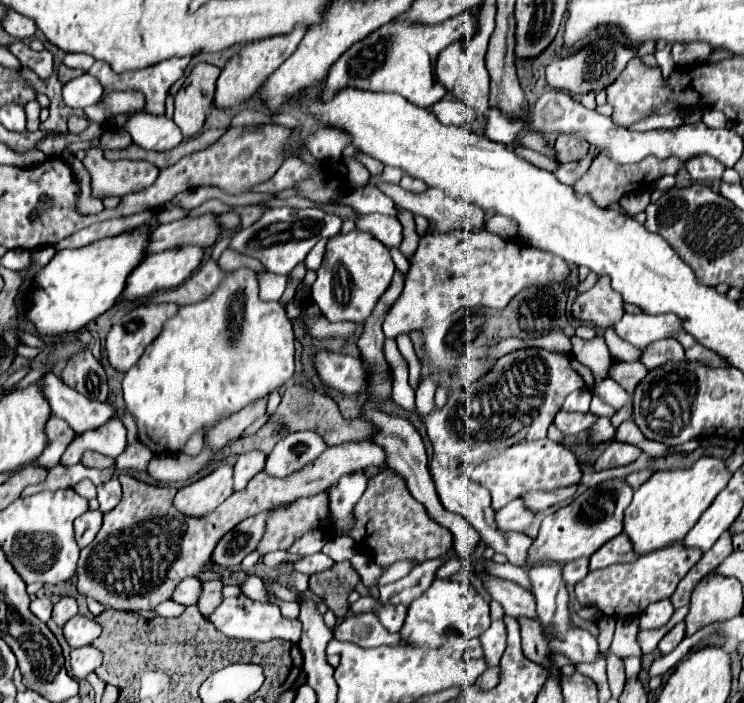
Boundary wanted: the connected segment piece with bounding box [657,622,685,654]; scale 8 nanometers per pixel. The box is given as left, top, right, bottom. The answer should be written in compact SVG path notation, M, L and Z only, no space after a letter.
M681 622L681 624L677 624L671 632L667 632L667 634L663 636L663 640L659 642L657 650L659 650L661 654L669 654L669 652L673 652L673 650L677 648L677 644L679 644L683 638L685 638L685 624Z

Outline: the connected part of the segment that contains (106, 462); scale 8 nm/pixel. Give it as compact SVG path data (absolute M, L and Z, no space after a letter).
M85 452L83 464L91 466L91 468L111 468L111 466L115 466L115 460L107 458L107 456L101 456L97 452Z

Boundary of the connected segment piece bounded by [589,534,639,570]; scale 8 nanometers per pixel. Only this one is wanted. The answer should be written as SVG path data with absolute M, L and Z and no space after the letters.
M619 534L619 536L615 536L613 540L609 540L605 546L601 546L601 548L591 556L589 568L591 568L591 570L597 570L597 568L611 566L611 564L633 562L635 558L639 558L639 556L633 552L631 540L629 540L625 534Z

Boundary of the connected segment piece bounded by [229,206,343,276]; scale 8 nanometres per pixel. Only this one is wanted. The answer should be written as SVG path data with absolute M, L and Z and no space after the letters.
M319 206L297 210L297 208L271 208L265 210L263 216L251 224L249 228L241 228L233 240L229 242L229 248L243 254L257 258L269 272L287 276L299 262L305 260L307 252L321 240L331 238L341 232L341 218L337 214L329 214Z

